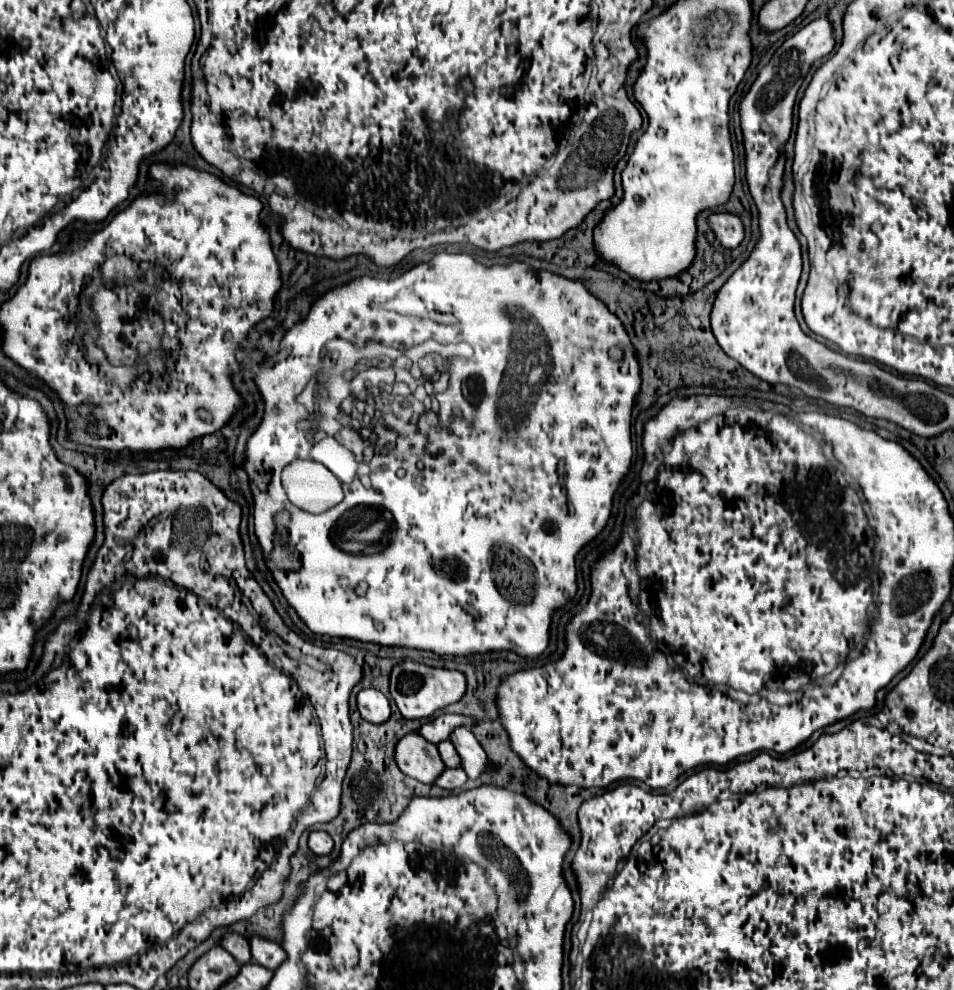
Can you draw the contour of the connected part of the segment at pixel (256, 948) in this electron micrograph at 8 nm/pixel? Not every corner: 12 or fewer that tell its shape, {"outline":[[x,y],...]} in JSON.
{"outline":[[252,936],[252,958],[268,970],[286,960],[276,942]]}

